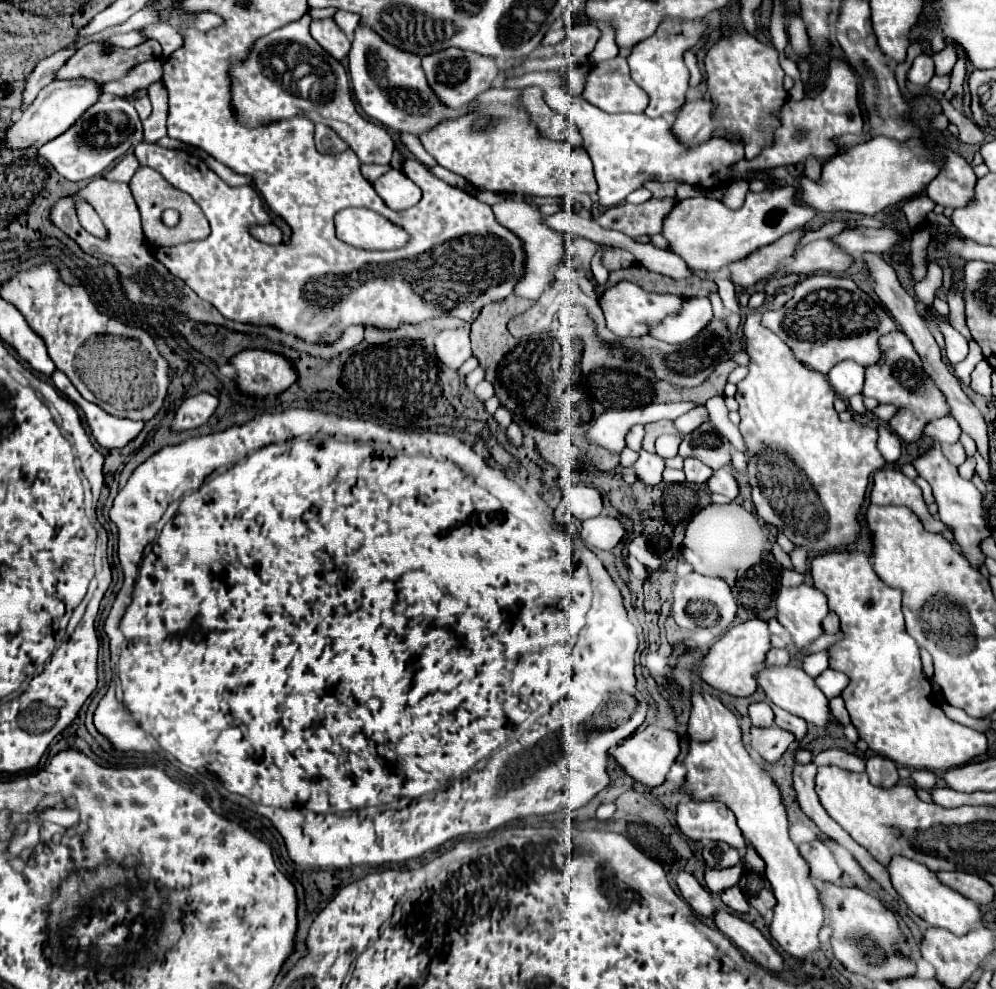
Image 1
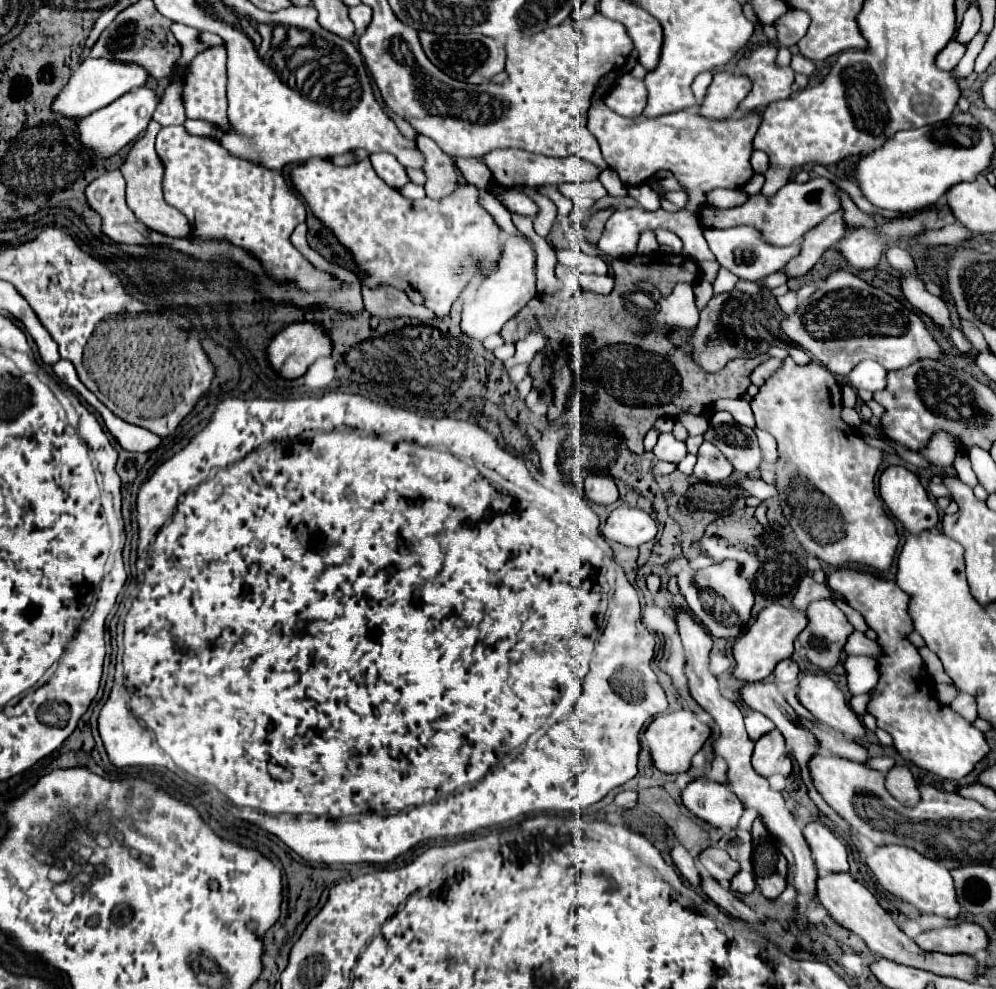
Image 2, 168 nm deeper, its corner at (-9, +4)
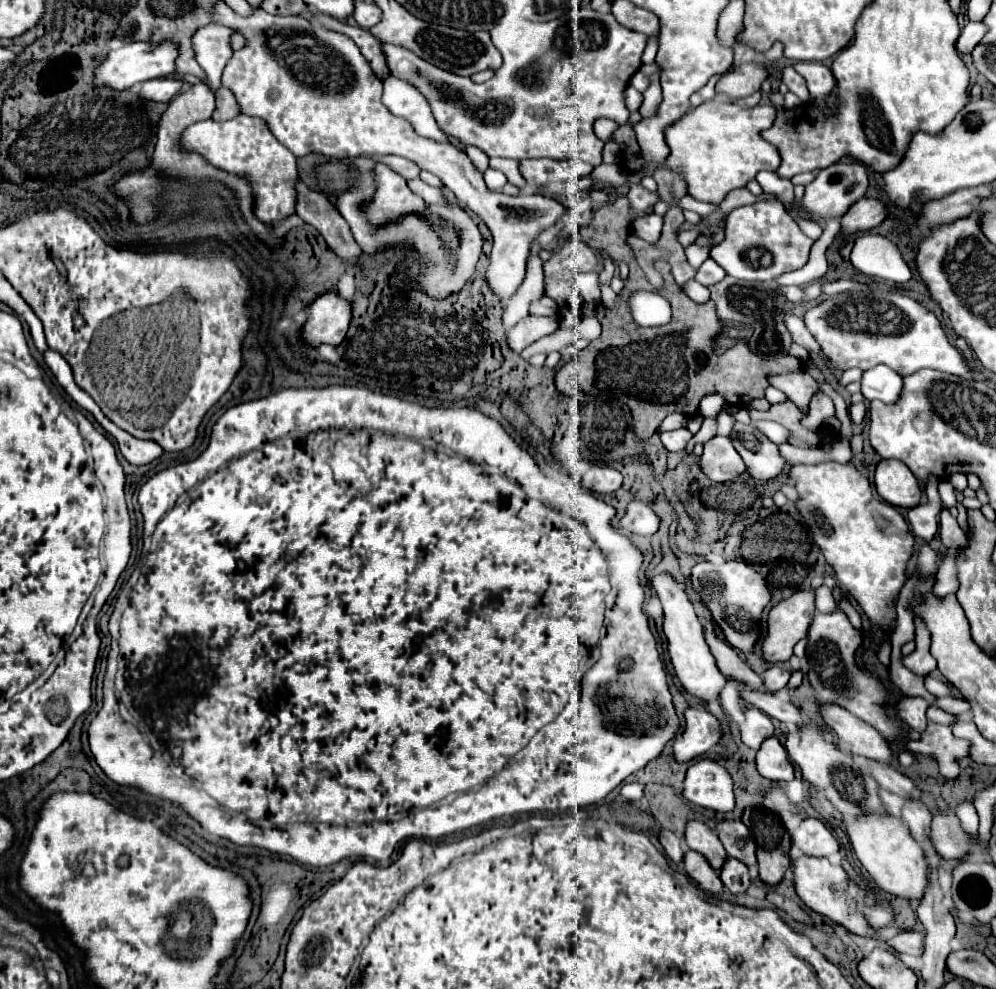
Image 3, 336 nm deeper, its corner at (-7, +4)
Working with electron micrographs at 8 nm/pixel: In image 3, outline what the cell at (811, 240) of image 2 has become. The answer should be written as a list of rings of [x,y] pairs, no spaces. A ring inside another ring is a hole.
[[[863,197],[849,209],[849,213],[845,213],[845,217],[841,217],[841,233],[849,237],[857,231],[869,231],[881,225],[887,215],[889,207],[885,201]]]

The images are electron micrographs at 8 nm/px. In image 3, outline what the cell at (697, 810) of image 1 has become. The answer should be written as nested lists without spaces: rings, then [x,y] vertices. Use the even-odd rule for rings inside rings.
[[[713,759],[695,761],[687,769],[683,797],[699,807],[713,811],[733,811],[733,781],[723,765]]]

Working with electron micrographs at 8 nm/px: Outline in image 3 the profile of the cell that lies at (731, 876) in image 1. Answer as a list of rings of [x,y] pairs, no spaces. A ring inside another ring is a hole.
[[[687,821],[685,825],[685,843],[689,849],[695,849],[707,857],[707,861],[713,865],[713,869],[721,869],[721,865],[727,859],[727,853],[719,841],[719,837],[713,833],[713,829],[703,821]]]

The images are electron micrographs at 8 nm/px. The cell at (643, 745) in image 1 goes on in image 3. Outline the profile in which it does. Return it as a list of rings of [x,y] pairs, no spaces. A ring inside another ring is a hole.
[[[689,707],[685,711],[685,729],[673,739],[673,755],[681,763],[691,761],[697,755],[703,755],[705,751],[715,747],[721,735],[721,723],[715,715],[705,709]]]

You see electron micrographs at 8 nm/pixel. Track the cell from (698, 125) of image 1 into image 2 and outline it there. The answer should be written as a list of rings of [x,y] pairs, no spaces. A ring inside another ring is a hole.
[[[715,73],[713,83],[707,89],[707,95],[701,103],[699,113],[709,119],[729,119],[743,97],[749,93],[751,81],[743,75],[729,75],[729,73]]]

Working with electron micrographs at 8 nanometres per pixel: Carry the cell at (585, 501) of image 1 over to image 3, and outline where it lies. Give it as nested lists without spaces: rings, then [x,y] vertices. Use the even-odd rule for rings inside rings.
[[[593,465],[591,469],[585,471],[581,483],[585,489],[593,491],[593,493],[599,493],[599,495],[605,495],[605,493],[613,493],[621,487],[621,473],[615,471],[613,467],[607,467],[607,465]]]

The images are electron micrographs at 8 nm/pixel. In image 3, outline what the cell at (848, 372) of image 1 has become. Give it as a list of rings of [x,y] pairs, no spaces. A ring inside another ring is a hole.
[[[877,365],[863,373],[861,393],[867,401],[883,401],[885,405],[897,403],[903,389],[903,377],[885,365]]]

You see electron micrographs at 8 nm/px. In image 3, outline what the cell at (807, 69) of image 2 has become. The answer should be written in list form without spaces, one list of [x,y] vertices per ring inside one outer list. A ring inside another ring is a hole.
[[[795,63],[795,71],[799,71],[807,79],[807,89],[809,89],[809,103],[817,105],[827,105],[827,97],[835,89],[835,77],[829,67],[823,63]]]

